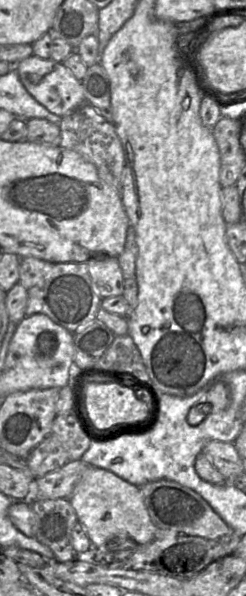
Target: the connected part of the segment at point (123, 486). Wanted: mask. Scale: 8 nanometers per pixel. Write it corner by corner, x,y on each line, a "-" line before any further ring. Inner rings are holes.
89,467
76,484
69,501
93,548
132,549
150,542
154,537
155,528
145,507
140,487
110,471

